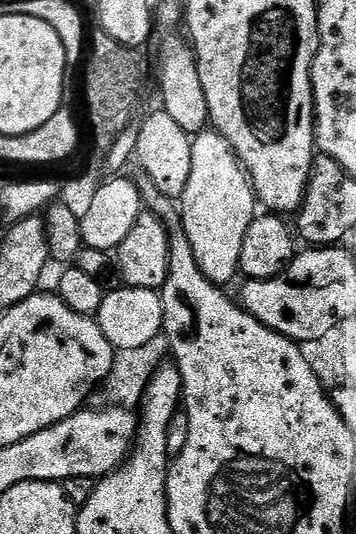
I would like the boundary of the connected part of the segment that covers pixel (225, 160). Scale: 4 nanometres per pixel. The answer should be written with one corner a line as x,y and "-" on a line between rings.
219,133
194,134
191,150
193,167
189,167
189,183
181,198
183,230
193,247
199,270
214,285
227,287
235,273
237,277
240,272
241,243
245,243
245,231
249,231
257,216
255,188
238,155

